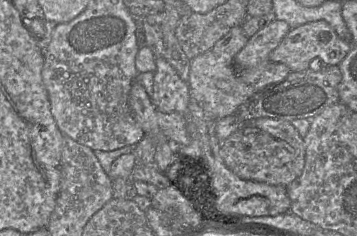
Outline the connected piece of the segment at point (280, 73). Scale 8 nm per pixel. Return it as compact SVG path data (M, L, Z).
M275 20L250 37L234 57L239 78L256 92L284 81L291 72L286 65L269 60L270 53L290 30L288 23Z

